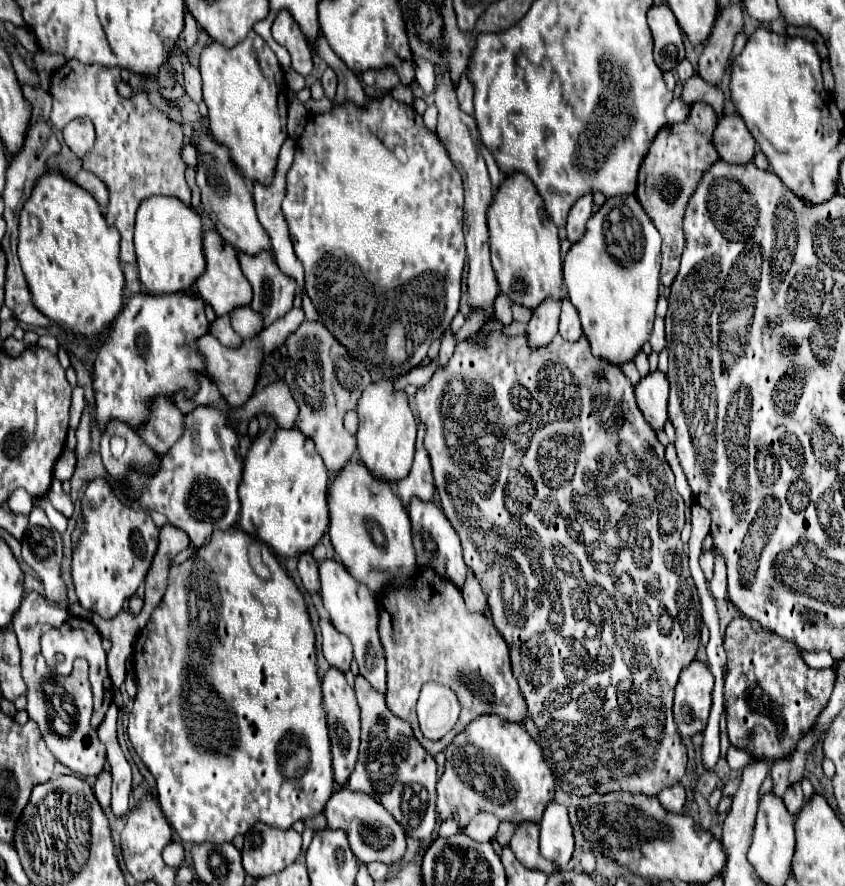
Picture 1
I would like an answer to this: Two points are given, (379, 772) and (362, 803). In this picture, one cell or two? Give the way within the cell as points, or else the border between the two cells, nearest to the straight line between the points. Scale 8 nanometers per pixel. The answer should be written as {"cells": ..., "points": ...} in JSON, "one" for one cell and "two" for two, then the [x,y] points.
{"cells":"two","points":[[347,785],[350,790],[368,794],[376,802],[382,804],[404,829],[408,838]]}

